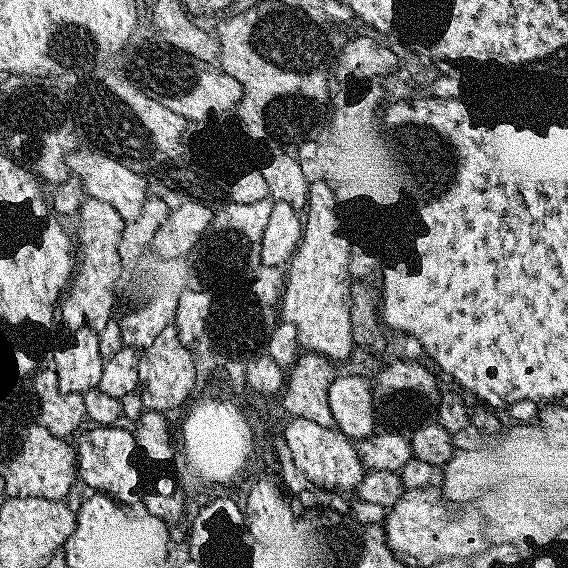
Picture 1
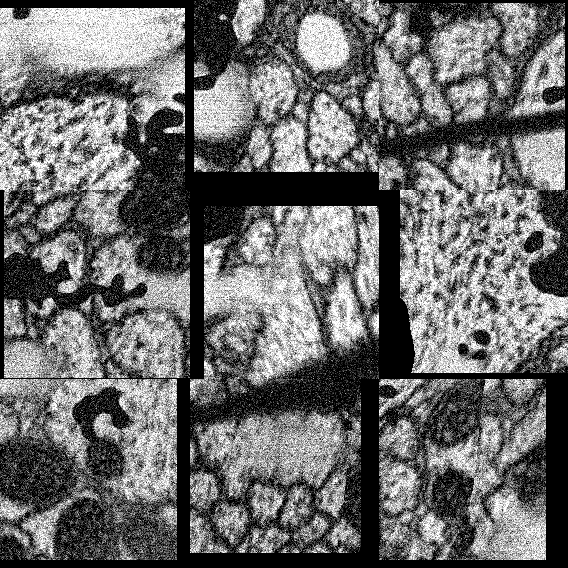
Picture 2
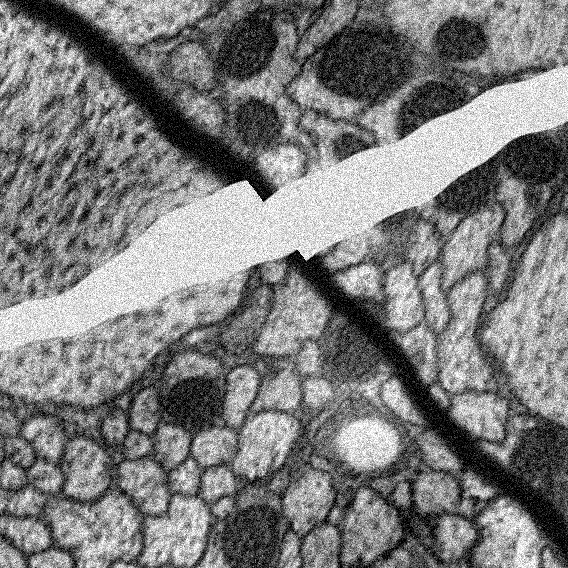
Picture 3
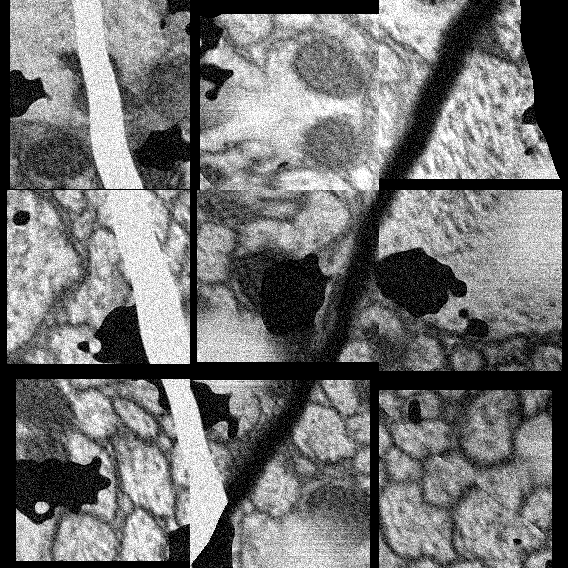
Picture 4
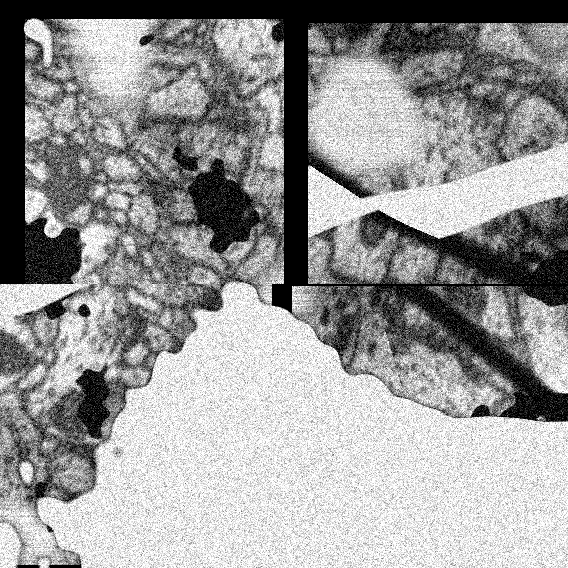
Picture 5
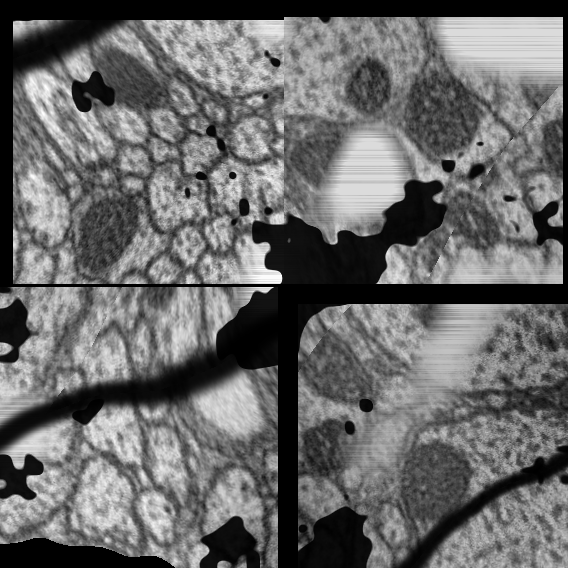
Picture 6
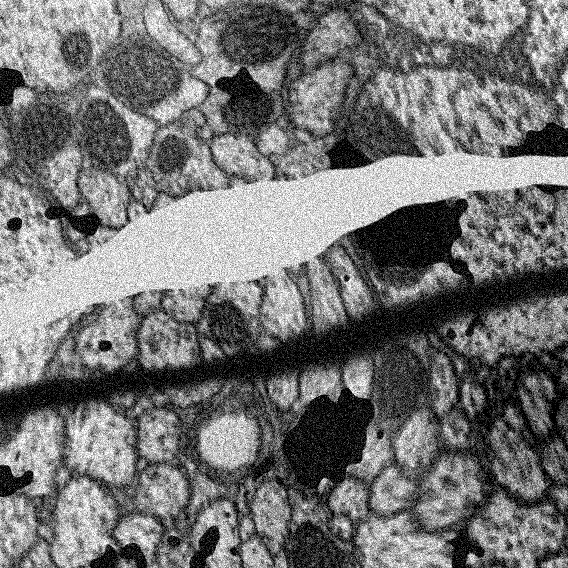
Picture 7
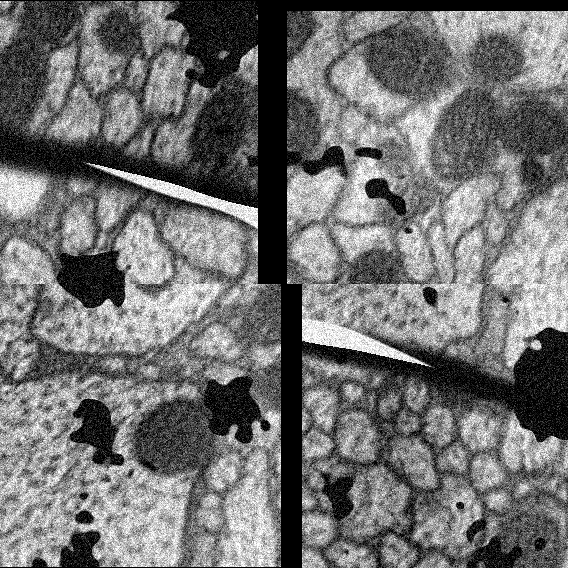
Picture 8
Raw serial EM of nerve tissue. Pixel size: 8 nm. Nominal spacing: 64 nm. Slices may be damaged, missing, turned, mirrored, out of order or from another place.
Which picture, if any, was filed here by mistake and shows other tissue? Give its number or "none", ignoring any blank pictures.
5

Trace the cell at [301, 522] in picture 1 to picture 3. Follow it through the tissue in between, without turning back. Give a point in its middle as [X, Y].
[240, 550]

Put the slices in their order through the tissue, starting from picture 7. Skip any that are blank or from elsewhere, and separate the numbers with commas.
7, 2, 3, 4, 6, 8, 1

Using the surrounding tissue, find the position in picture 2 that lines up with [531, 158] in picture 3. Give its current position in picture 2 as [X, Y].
[149, 541]

